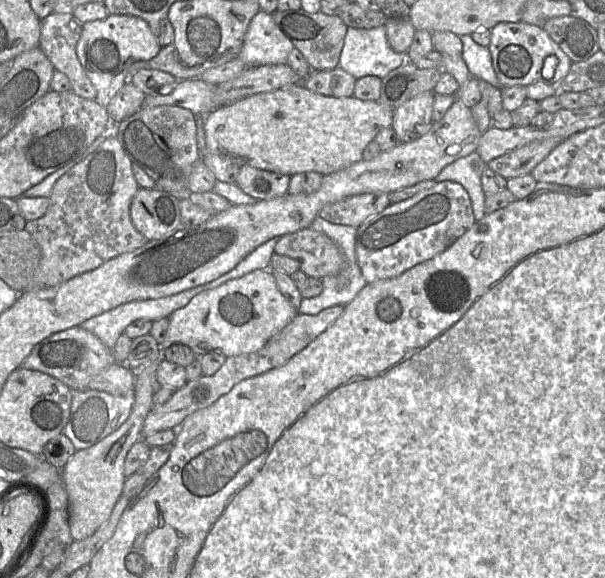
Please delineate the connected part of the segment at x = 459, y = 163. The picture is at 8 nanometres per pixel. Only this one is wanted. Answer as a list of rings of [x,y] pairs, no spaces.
[[[477,151],[461,157],[444,167],[434,178],[437,182],[452,181],[462,185],[469,194],[474,217],[480,220],[485,212],[485,197],[481,185],[481,175],[487,166]]]

